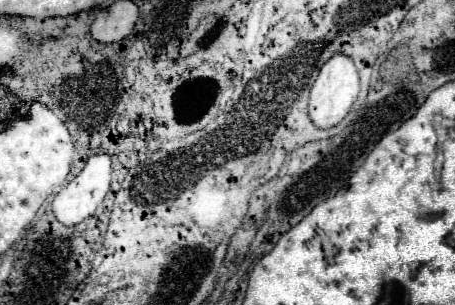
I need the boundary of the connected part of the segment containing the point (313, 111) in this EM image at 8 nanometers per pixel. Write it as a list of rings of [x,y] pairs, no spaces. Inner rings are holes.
[[[335,53],[319,71],[319,77],[315,79],[311,87],[311,99],[309,99],[309,117],[319,129],[335,127],[343,117],[349,113],[351,105],[357,101],[359,95],[359,73],[353,63],[353,59],[345,53]]]

